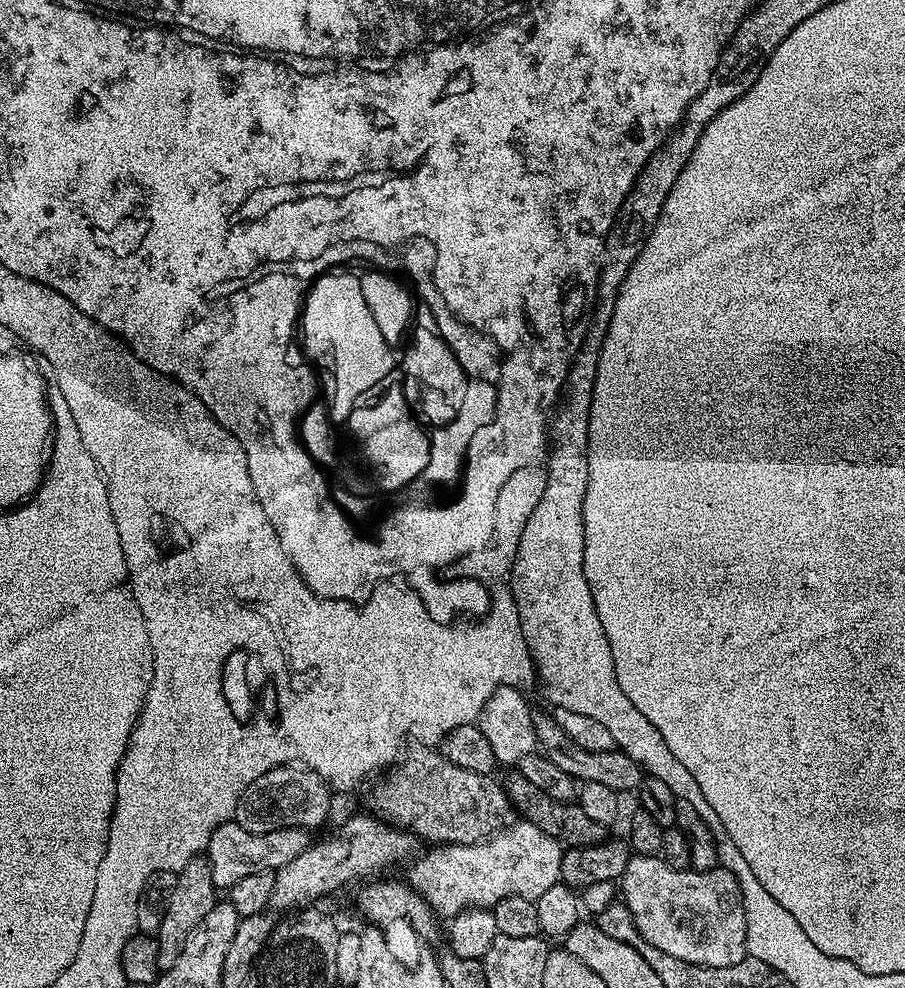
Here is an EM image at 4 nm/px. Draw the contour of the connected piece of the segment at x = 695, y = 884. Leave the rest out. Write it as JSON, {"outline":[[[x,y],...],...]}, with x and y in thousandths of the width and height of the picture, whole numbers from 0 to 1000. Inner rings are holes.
{"outline":[[[695,865],[690,886],[683,892],[687,913],[701,929],[701,937],[718,957],[727,957],[731,966],[754,970],[759,976],[781,980],[811,978],[827,968],[827,925],[822,923],[822,907],[818,904],[818,891],[800,877],[771,883],[745,881],[729,866]]]}

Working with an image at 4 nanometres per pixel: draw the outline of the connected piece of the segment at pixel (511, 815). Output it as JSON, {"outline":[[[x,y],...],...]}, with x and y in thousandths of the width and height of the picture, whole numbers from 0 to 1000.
{"outline":[[[469,755],[465,758],[465,761],[460,761],[456,765],[448,764],[441,772],[428,778],[410,795],[412,796],[410,821],[421,830],[429,831],[434,838],[444,838],[455,843],[456,847],[465,851],[477,850],[473,852],[482,856],[527,854],[529,850],[537,850],[571,833],[570,819],[566,817],[556,797],[551,793],[547,794],[544,785],[524,783],[524,779],[510,779],[510,775],[502,775],[502,771],[497,771],[476,756]]]}

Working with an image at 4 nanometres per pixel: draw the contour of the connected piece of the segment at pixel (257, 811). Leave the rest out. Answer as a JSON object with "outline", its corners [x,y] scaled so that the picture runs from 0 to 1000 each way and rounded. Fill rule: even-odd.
{"outline":[[[330,776],[304,777],[272,796],[261,817],[259,833],[281,844],[317,838],[346,840],[362,826],[362,805],[362,795],[349,782]]]}

